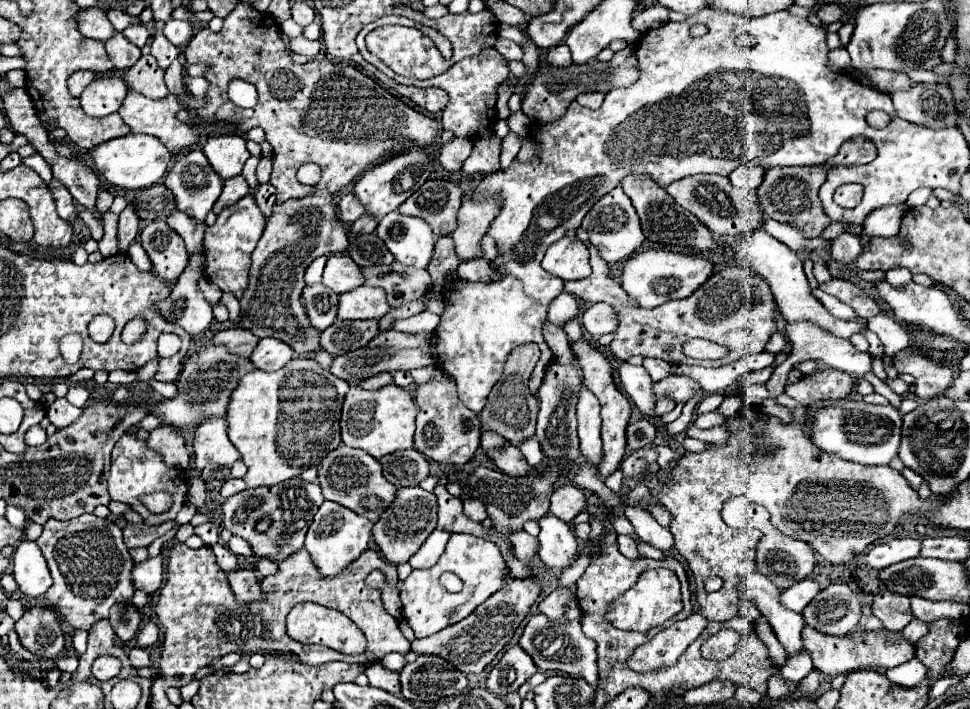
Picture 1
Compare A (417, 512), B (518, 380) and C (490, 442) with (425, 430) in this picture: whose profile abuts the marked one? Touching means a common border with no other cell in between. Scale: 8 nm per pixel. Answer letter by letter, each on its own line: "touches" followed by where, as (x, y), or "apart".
A: apart
B: touches (480, 421)
C: touches (480, 437)

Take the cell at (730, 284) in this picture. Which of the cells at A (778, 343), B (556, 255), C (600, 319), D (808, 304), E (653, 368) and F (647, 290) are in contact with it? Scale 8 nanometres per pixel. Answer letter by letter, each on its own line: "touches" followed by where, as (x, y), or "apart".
A: touches (768, 339)
B: touches (588, 260)
C: touches (613, 309)
D: touches (769, 287)
E: touches (658, 358)
F: touches (662, 303)

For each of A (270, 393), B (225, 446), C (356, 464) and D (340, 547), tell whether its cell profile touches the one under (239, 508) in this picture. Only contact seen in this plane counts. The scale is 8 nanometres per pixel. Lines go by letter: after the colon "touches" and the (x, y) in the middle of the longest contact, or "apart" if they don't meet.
A: touches (272, 485)
B: apart
C: touches (321, 490)
D: touches (311, 523)

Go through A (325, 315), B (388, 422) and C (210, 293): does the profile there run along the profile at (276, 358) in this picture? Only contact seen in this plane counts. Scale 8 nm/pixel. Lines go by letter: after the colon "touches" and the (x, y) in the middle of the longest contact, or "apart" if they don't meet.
A: apart
B: apart
C: apart

